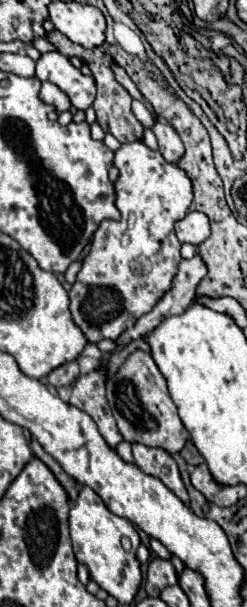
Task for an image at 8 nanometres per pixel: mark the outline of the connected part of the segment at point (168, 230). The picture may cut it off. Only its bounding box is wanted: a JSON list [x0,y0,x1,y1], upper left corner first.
[70,140,192,344]

